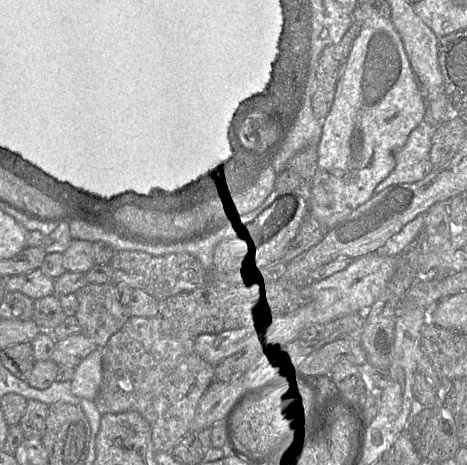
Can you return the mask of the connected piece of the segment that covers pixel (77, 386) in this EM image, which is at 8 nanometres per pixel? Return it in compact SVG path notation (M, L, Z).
M96 349L76 368L71 381L71 392L78 399L94 401L102 382L102 353Z

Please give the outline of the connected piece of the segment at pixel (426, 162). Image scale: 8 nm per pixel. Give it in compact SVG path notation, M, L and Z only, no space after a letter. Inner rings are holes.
M424 119L410 133L405 145L397 153L394 169L376 186L374 194L391 185L416 183L424 179L432 169L429 152L435 128Z

